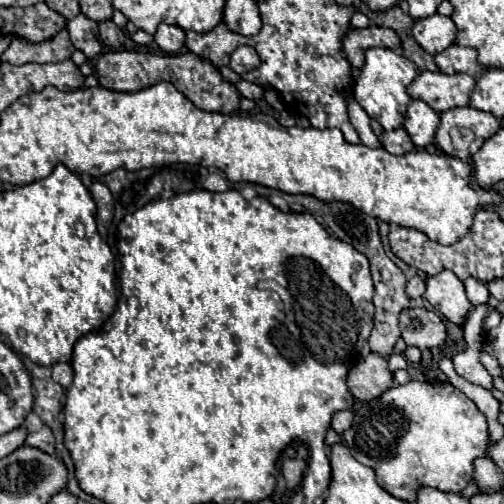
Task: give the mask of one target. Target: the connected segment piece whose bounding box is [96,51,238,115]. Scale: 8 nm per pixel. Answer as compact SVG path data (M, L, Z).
M110 51L98 57L98 81L102 87L112 91L140 91L148 85L160 81L172 81L180 93L184 93L196 107L204 111L218 113L236 113L238 111L238 89L234 83L224 81L220 69L216 69L210 61L196 57L194 53L182 55L154 55L154 53L138 53L138 51Z

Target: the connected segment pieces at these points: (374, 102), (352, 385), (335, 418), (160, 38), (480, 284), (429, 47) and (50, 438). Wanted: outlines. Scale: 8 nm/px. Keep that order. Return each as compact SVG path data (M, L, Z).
M368 49L366 51L366 63L360 71L360 77L354 83L354 99L364 107L364 111L370 115L370 119L376 119L384 131L394 131L402 127L406 119L406 107L412 101L408 95L408 85L416 79L418 69L416 65L406 59L404 55L392 51L392 49Z
M378 353L362 357L348 373L348 389L360 401L374 401L384 389L390 389L392 383L394 375L388 369L388 361Z
M336 411L332 415L332 429L336 433L344 433L352 425L352 411Z
M160 23L158 31L154 35L154 41L158 43L158 47L166 53L178 53L184 47L184 29L176 27L176 25L168 25L168 23Z
M468 277L468 279L464 281L464 285L466 285L466 293L468 293L468 299L470 299L472 305L488 303L490 293L488 293L488 287L486 287L484 281L480 281L480 279L476 279L476 277Z
M436 13L430 17L418 19L412 27L412 37L424 51L428 51L430 55L436 55L454 43L456 25L450 17Z
M44 425L40 431L28 433L26 445L38 447L38 449L42 449L42 451L46 451L46 453L52 455L52 453L54 453L54 435L52 435L52 431L48 429L48 425Z

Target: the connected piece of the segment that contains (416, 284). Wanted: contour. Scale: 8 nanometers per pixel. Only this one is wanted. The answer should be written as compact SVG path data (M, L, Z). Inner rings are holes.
M414 275L414 277L408 281L408 285L406 285L406 293L408 293L408 297L412 297L412 299L420 299L420 297L424 295L424 291L426 291L426 281L424 281L420 275Z

